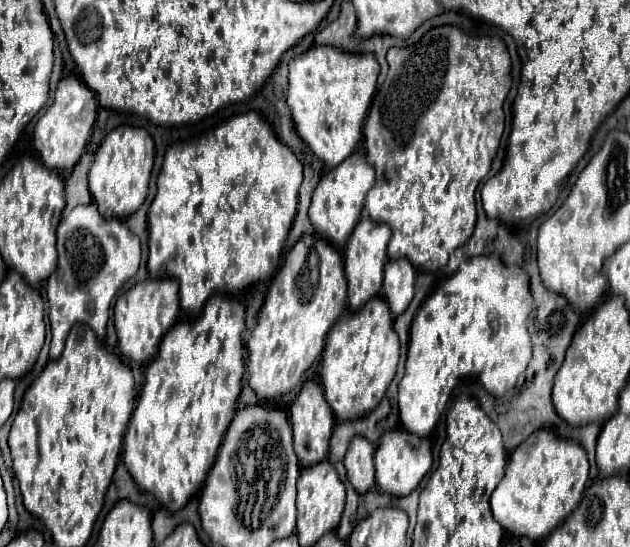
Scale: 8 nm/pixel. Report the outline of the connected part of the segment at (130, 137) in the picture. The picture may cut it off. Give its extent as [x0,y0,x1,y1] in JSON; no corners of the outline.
[89,126,153,220]

